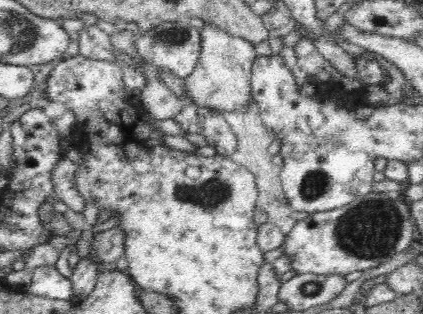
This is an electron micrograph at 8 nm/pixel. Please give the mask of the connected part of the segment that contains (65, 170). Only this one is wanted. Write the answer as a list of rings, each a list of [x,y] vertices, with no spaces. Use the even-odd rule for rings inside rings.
[[[64,155],[53,170],[51,180],[55,186],[54,195],[73,212],[83,213],[86,204],[75,181],[78,168],[77,164]]]

